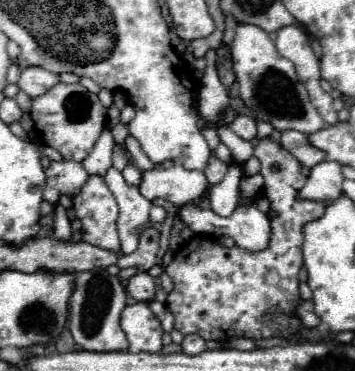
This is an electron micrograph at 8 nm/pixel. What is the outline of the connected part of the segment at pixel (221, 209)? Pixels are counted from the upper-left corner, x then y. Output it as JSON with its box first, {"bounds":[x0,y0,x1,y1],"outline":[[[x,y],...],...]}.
{"bounds":[210,164,242,216],"outline":[[[230,164],[224,180],[214,184],[210,190],[210,208],[220,216],[230,216],[232,208],[238,204],[238,182],[242,178],[242,168],[238,164]]]}

